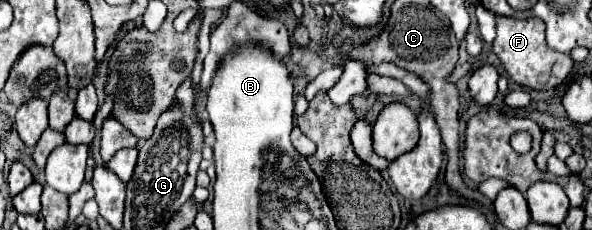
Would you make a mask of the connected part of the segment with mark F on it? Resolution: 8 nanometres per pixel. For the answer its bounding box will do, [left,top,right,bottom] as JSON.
[494,17,574,89]

